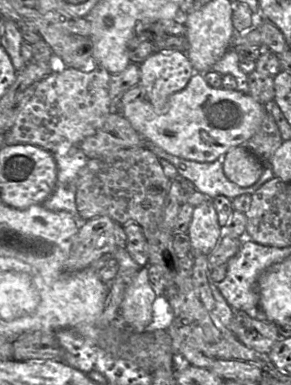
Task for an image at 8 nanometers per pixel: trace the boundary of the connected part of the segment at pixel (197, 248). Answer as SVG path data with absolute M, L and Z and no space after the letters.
M212 200L194 207L187 235L190 239L191 257L209 255L222 235L222 227Z

